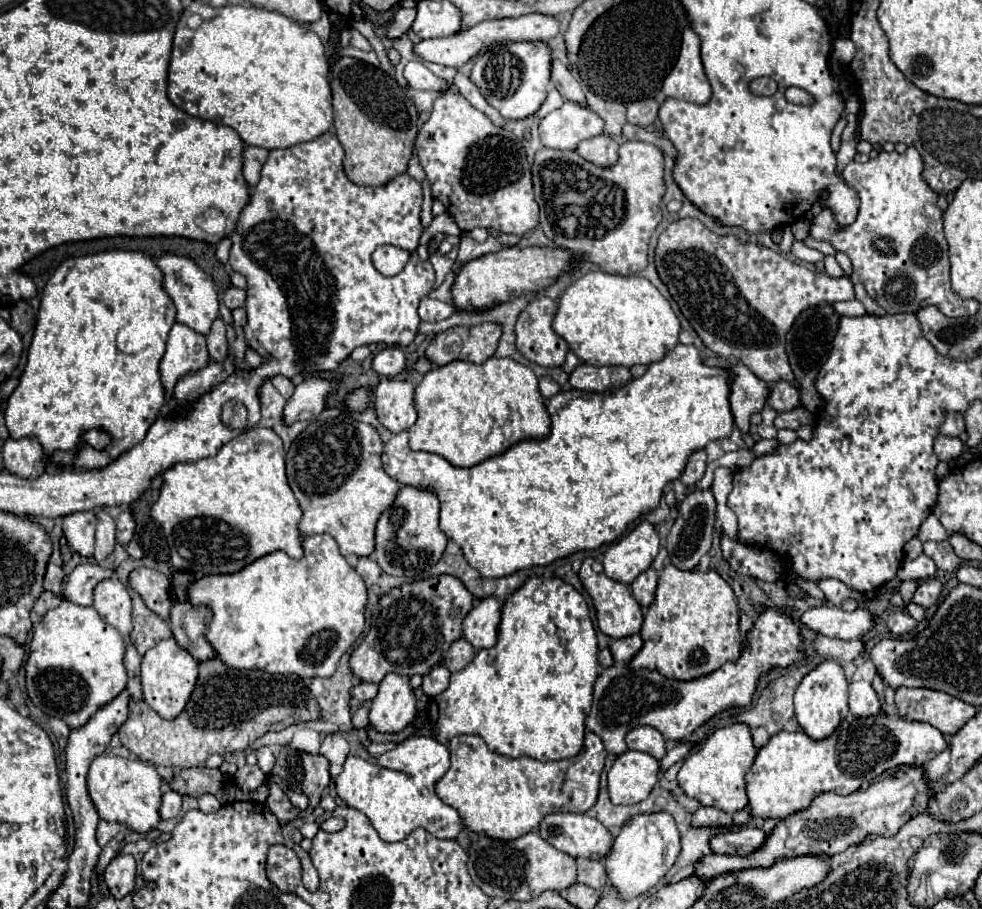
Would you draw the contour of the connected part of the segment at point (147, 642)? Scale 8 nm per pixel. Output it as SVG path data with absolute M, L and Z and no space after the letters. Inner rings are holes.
M130 591L130 597L132 597L132 621L134 621L130 643L136 645L140 655L144 655L162 639L172 637L172 631L166 621L162 621L154 611L150 611L144 605L142 597L136 591Z

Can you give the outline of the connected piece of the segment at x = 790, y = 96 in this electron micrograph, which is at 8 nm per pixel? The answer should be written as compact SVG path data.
M790 87L785 91L785 97L787 101L794 104L810 105L814 103L813 97L805 90Z

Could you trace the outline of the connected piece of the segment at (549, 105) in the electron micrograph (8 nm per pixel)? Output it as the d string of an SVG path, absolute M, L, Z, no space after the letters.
M554 87L554 89L552 89L552 91L548 93L548 97L546 97L546 101L542 103L542 107L538 109L538 113L536 113L536 115L538 115L540 119L542 119L542 117L544 117L544 115L548 115L550 111L554 111L554 109L558 109L558 107L560 107L562 103L564 103L564 99L562 99L562 95L558 93L558 89Z

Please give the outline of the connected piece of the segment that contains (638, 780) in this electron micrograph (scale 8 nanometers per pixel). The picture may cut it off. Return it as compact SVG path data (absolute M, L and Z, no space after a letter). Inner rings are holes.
M624 751L608 771L608 793L616 805L646 799L660 779L660 761L642 751Z

